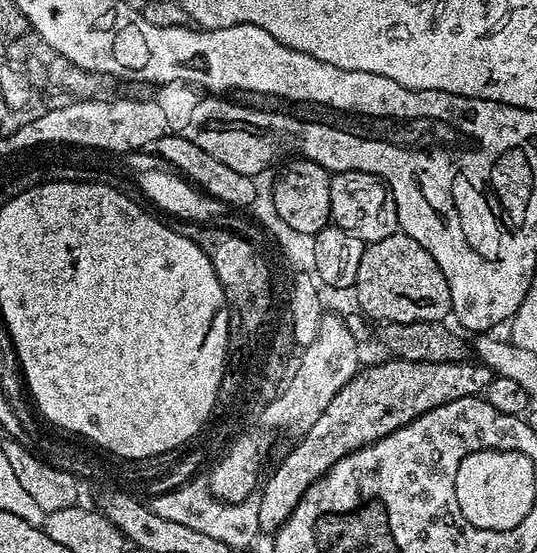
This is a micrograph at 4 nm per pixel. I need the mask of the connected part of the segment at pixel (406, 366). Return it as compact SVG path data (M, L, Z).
M476 359L448 363L387 360L369 369L361 368L354 374L334 395L326 409L303 430L304 438L281 459L280 466L269 475L268 482L266 477L258 493L261 534L272 535L281 529L286 519L290 519L294 507L298 507L304 492L319 477L326 476L328 469L334 467L338 459L390 435L390 431L396 431L426 411L442 407L442 403L483 394L494 376L487 366Z

